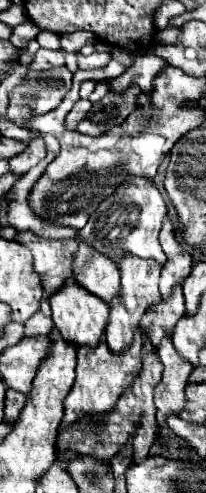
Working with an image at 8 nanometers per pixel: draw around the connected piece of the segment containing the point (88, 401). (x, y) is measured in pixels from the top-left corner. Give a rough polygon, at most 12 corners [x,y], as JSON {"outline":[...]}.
{"outline":[[142,336],[112,354],[104,338],[78,350],[60,430],[104,414],[140,370]]}

